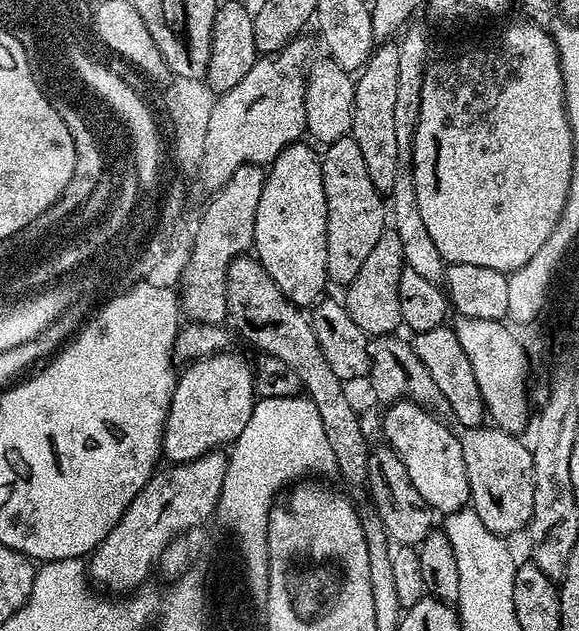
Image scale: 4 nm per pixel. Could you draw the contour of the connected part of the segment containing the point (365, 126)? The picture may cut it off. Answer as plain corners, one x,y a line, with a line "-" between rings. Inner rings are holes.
383,41
372,50
366,65
358,72
355,79
355,104
353,105
353,121
349,137
357,141
357,149
361,149
361,158
365,160
365,169
369,173
369,181
380,193
390,193
393,181
397,181
399,158
397,157
397,137
393,130
393,105
397,98
397,53
398,46
391,41

